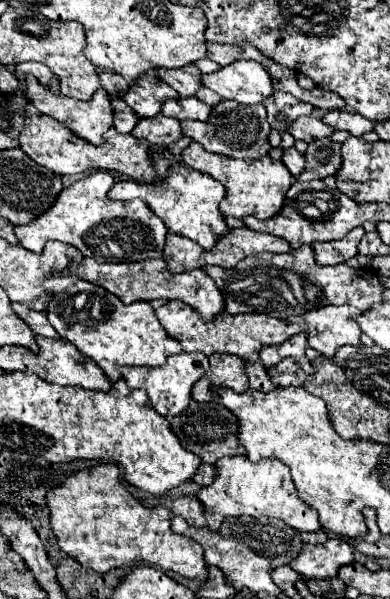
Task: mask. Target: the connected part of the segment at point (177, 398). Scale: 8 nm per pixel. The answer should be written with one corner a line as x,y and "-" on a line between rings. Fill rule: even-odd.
180,352
174,356
168,356
164,366
158,368
136,368
136,366
122,366
120,372
124,376
124,380
128,382
130,388
142,388
146,390
152,408
160,414
160,416
176,416
180,412
184,412
184,408
188,406
190,398
190,390
192,384
196,380
200,380
200,376
204,376
204,372
208,370
208,358
202,352

